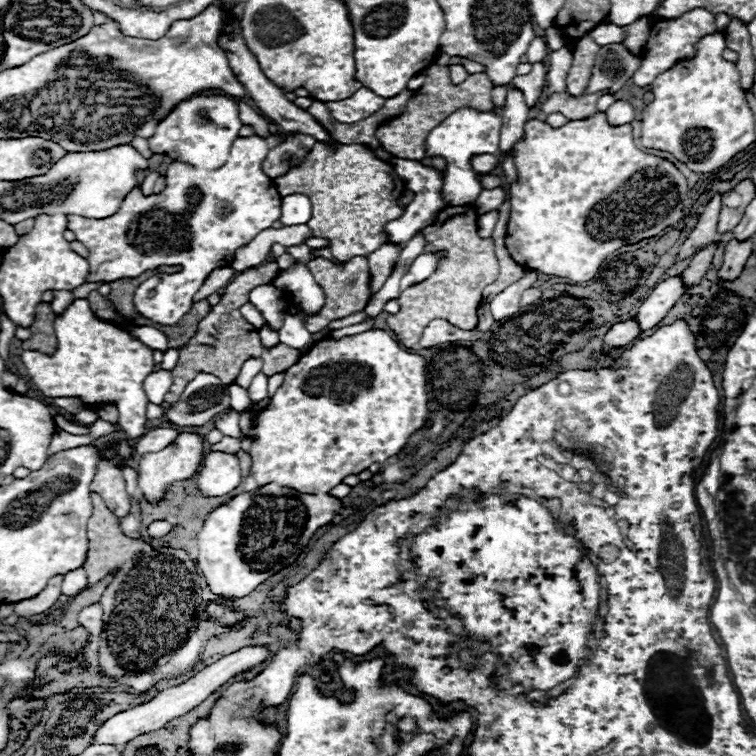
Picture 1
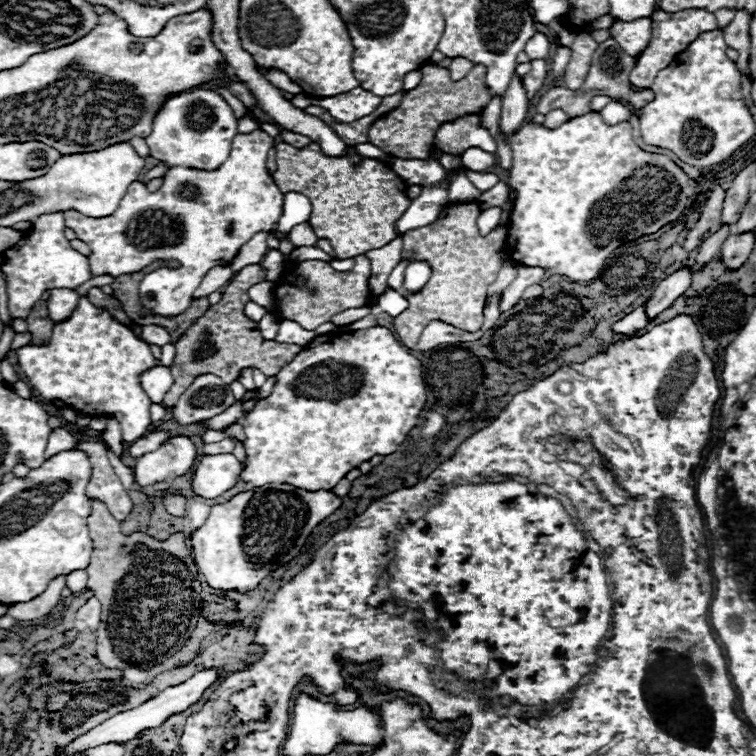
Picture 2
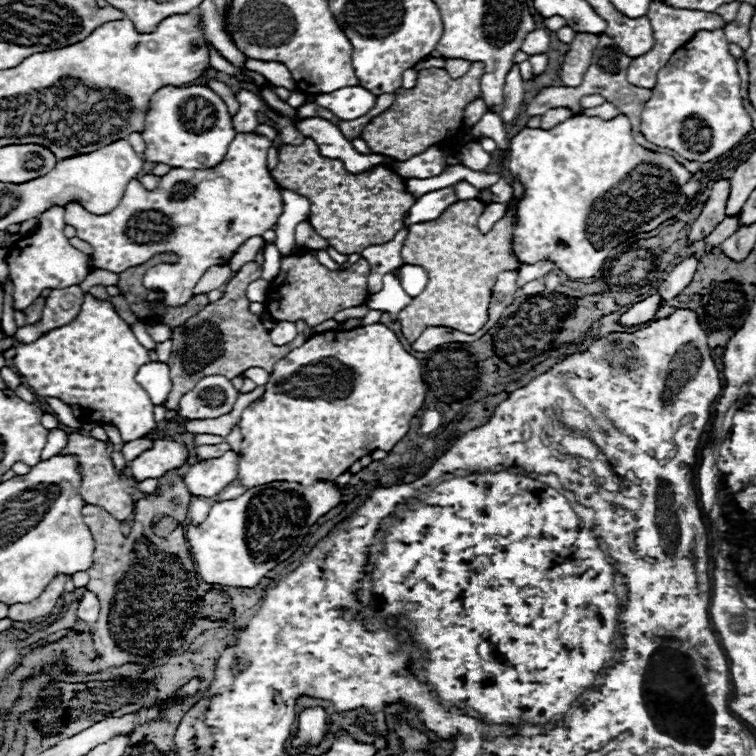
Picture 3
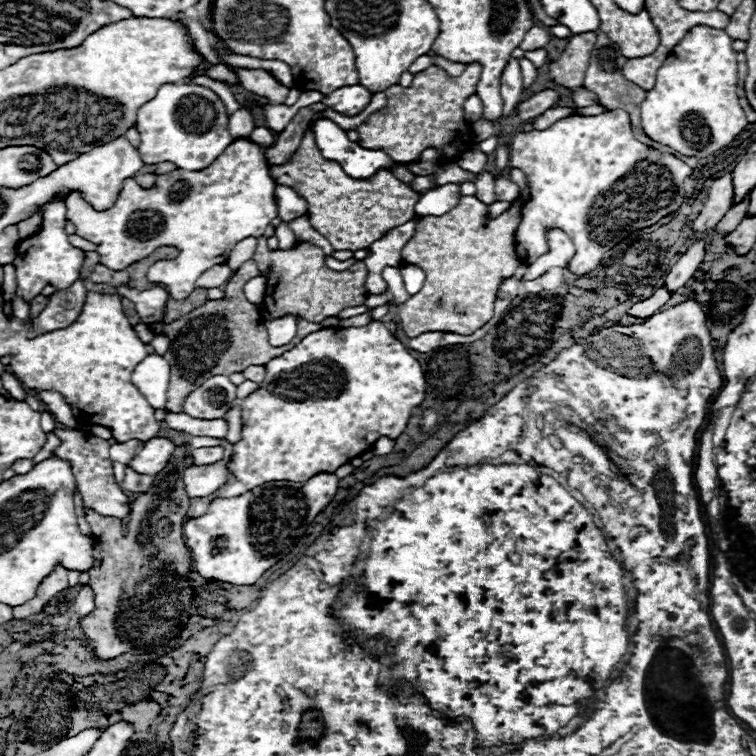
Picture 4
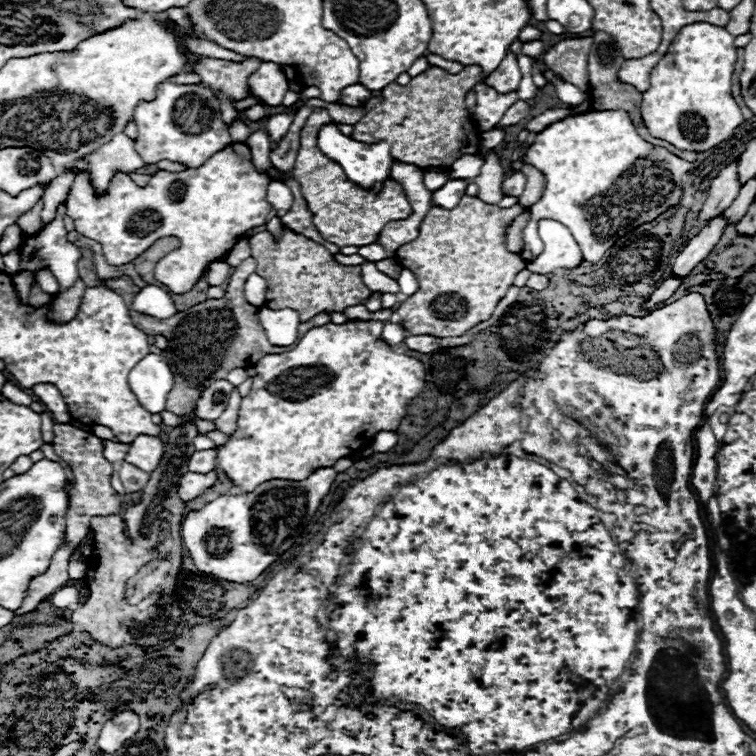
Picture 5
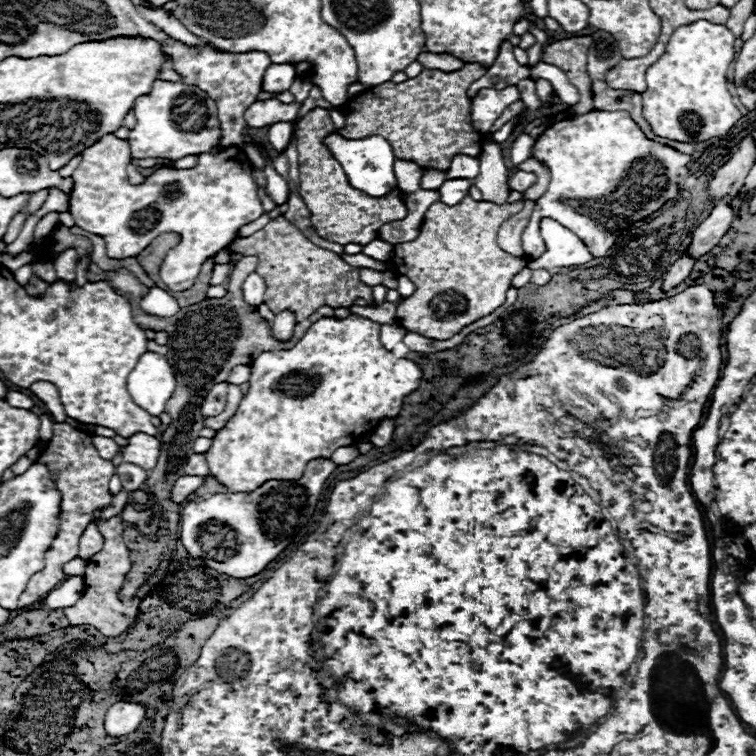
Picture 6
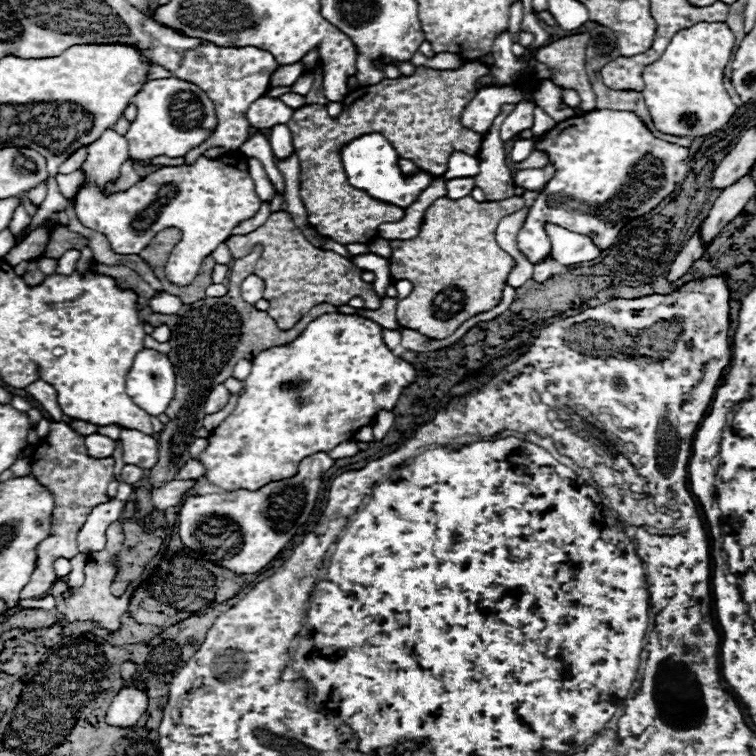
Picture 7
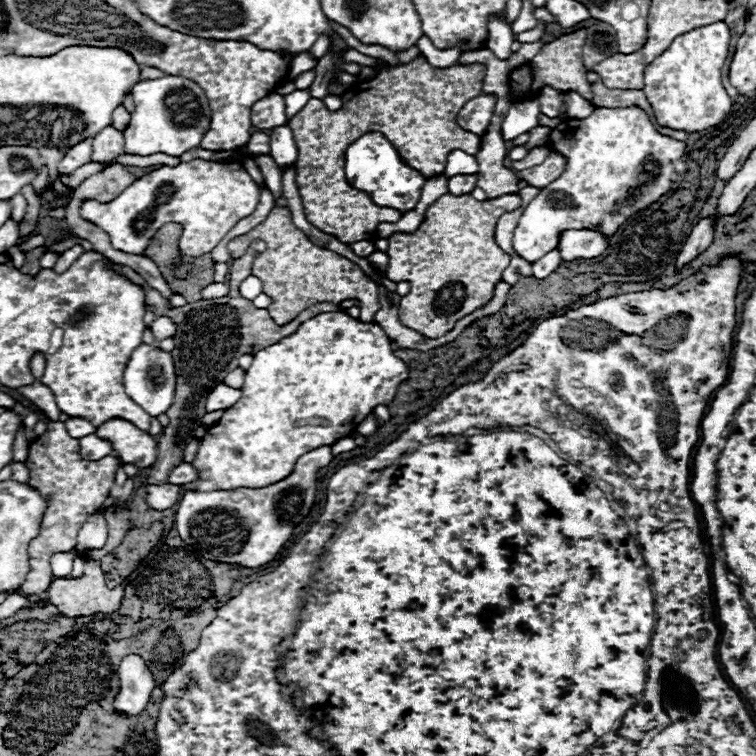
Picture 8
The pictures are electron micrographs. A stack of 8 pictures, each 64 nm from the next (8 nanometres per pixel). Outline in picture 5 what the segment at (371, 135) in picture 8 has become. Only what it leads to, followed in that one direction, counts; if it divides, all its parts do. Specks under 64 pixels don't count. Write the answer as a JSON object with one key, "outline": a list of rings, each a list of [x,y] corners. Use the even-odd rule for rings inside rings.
{"outline":[[[330,124],[320,130],[318,146],[326,156],[336,160],[344,168],[344,172],[352,184],[356,184],[368,192],[378,192],[382,188],[382,180],[390,176],[390,166],[392,166],[394,158],[390,156],[390,146],[386,142],[364,144],[364,142],[358,142],[358,140],[344,136],[334,124]],[[426,170],[424,172],[424,184],[426,184],[426,188],[428,190],[438,190],[438,188],[442,188],[444,184],[446,184],[446,180],[448,180],[448,176],[444,174],[444,172],[436,172],[436,170]]]}

